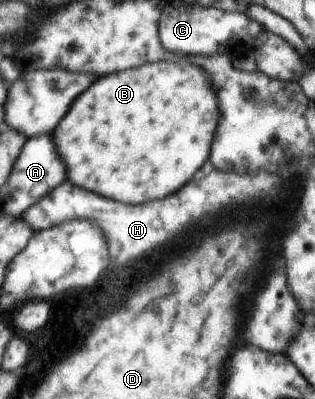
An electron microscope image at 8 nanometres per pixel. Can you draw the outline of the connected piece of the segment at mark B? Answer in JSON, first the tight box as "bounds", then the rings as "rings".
{"bounds":[52,60,219,204],"rings":[[[187,60],[152,62],[121,74],[103,76],[101,82],[97,82],[97,86],[93,86],[77,106],[73,106],[73,114],[69,114],[52,135],[55,140],[61,138],[60,157],[65,156],[67,180],[73,186],[123,204],[145,204],[177,192],[207,162],[219,122],[219,110],[215,88],[203,68]]]}

